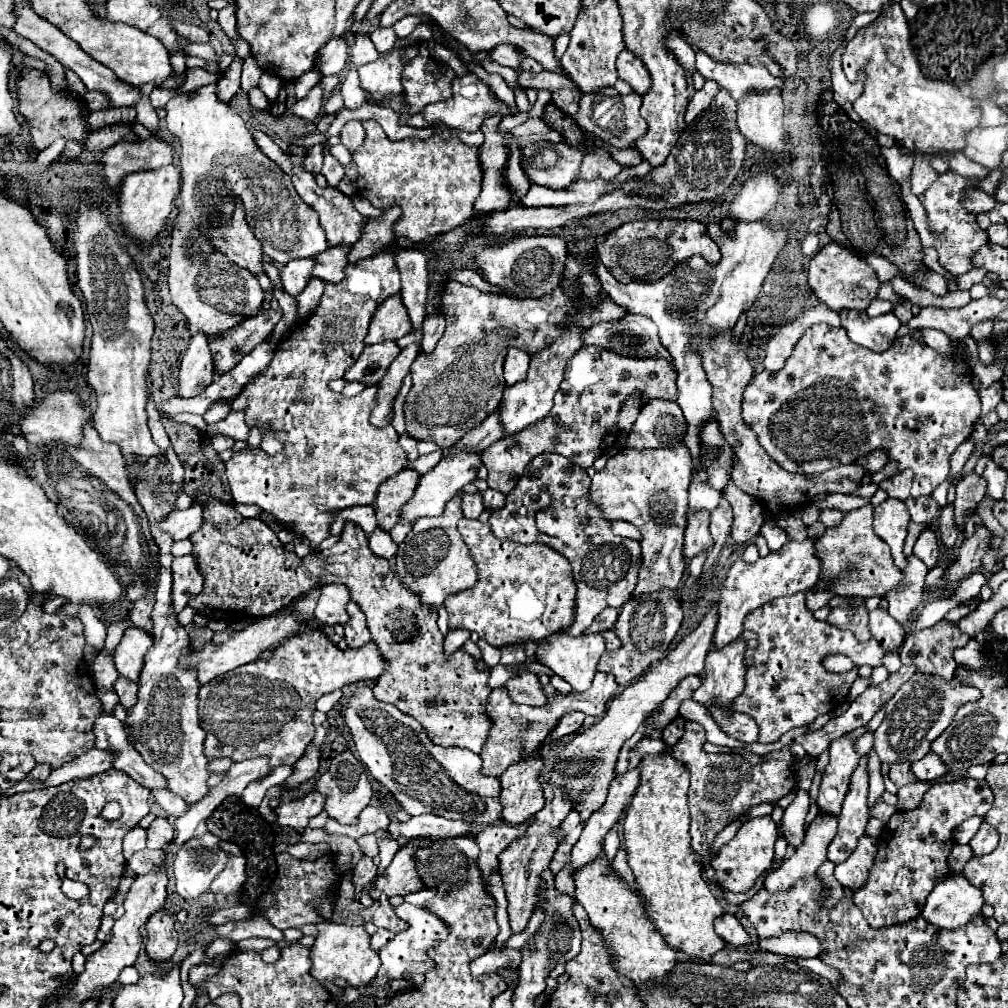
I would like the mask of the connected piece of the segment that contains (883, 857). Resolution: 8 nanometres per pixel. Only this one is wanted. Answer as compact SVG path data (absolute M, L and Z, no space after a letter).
M960 780L960 782L950 782L950 784L934 784L922 798L920 806L912 812L906 812L902 818L902 810L898 810L884 826L882 834L876 840L878 846L878 854L874 858L874 866L868 872L868 880L862 888L854 890L854 904L862 910L862 914L866 916L868 924L872 928L888 928L894 924L906 924L908 920L914 920L920 916L928 894L932 892L932 888L950 878L952 870L946 862L948 852L952 848L952 828L964 820L968 820L970 816L984 816L990 810L994 796L990 792L990 786L984 784L984 780Z

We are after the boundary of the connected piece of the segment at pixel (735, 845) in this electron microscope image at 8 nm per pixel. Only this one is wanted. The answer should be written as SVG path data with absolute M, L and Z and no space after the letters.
M760 816L748 820L738 834L720 848L712 866L714 866L714 880L716 884L728 892L744 892L754 886L756 878L770 866L770 858L774 858L774 842L776 842L776 824L770 816Z

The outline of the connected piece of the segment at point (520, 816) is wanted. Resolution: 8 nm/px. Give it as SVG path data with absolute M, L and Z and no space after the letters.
M532 752L522 760L522 764L514 764L500 776L502 786L502 814L500 818L508 824L522 824L530 816L534 816L544 806L542 784L538 782L542 770L542 758L538 752Z

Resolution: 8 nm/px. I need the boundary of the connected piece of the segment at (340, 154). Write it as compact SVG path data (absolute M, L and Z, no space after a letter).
M336 144L336 146L331 146L330 153L342 166L346 166L350 160L352 160L352 154L346 150L346 146L342 146L342 144Z

